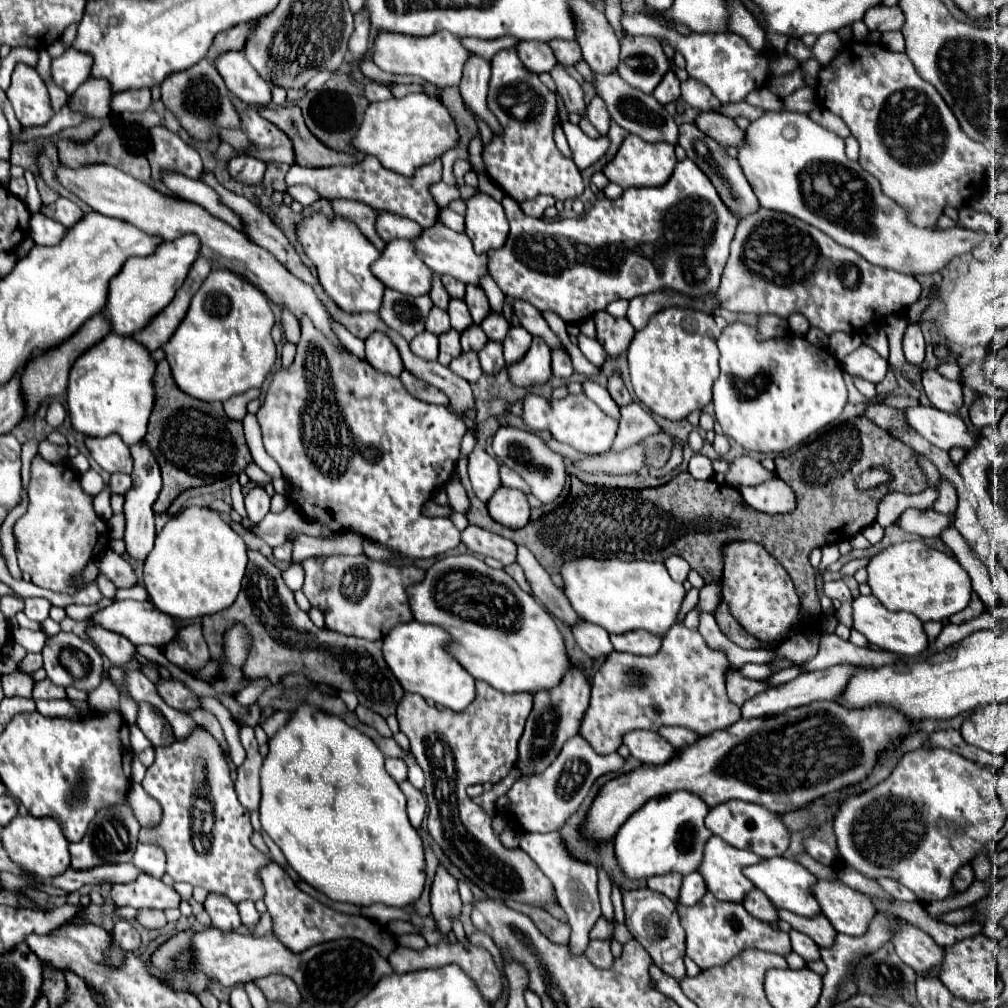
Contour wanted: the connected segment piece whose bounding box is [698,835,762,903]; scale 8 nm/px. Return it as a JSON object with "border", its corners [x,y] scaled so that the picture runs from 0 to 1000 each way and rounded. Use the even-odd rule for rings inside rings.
{"border":[[[704,830],[698,842],[698,854],[692,864],[698,868],[702,884],[706,884],[714,894],[736,896],[736,892],[750,882],[736,866],[738,860],[750,858],[756,850],[746,844],[730,842],[714,830]]]}

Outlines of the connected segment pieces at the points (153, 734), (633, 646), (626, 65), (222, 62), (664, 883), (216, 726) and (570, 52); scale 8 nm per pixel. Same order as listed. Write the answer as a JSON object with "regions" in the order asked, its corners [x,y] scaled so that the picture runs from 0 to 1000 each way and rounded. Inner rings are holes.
{"regions":[[[[137,697],[135,719],[141,723],[141,727],[147,731],[147,735],[153,741],[169,739],[175,733],[169,717],[165,715],[165,711],[155,701],[151,701],[147,697]]],[[[623,626],[617,630],[605,630],[611,646],[629,648],[629,650],[651,650],[657,638],[657,632],[651,632],[643,626]]],[[[623,35],[615,45],[613,72],[625,84],[639,92],[647,92],[663,70],[663,59],[659,57],[655,41],[649,37]]],[[[228,51],[218,55],[212,61],[212,66],[222,76],[226,88],[244,104],[262,106],[270,100],[268,84],[250,68],[246,61],[242,61],[240,51]]],[[[663,866],[663,868],[653,868],[643,872],[643,882],[661,888],[669,896],[671,890],[675,890],[675,878],[677,878],[677,868],[673,866]]],[[[201,702],[193,703],[189,704],[187,709],[189,710],[195,718],[204,721],[208,727],[212,729],[212,732],[214,732],[214,734],[220,739],[224,748],[226,748],[226,739],[224,737],[221,724],[217,715],[209,705]]],[[[548,41],[544,43],[552,55],[552,59],[562,64],[562,66],[571,66],[571,63],[577,61],[577,53],[575,53],[575,45],[571,45],[571,41]]]]}

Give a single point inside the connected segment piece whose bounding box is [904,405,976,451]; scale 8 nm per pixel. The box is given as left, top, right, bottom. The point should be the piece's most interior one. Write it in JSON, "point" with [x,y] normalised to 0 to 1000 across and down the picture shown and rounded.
{"point":[938,428]}

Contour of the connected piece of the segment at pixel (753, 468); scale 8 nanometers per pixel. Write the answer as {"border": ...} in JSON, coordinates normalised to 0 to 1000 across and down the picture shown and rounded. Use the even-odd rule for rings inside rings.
{"border":[[[732,453],[726,457],[724,467],[720,469],[720,479],[734,483],[734,481],[754,481],[762,475],[770,473],[770,469],[760,467],[752,455],[746,453]]]}

